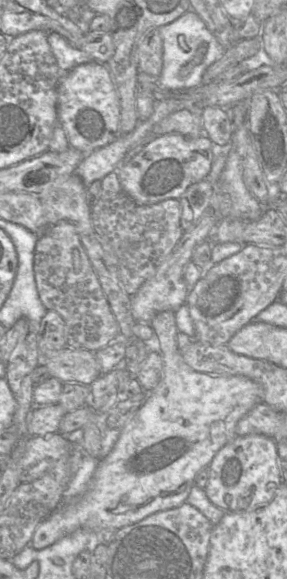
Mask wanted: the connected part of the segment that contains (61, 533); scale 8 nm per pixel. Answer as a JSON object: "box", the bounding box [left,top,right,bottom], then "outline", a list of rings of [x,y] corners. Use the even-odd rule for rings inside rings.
{"box":[31,312,261,549],"outline":[[[175,312],[158,313],[150,324],[156,335],[155,346],[163,360],[163,375],[143,407],[121,430],[114,449],[100,460],[87,491],[78,499],[63,502],[35,530],[31,546],[44,549],[79,529],[104,531],[120,529],[148,516],[176,508],[186,502],[200,470],[208,467],[218,451],[236,436],[238,421],[261,402],[261,389],[244,376],[212,376],[191,369],[183,360],[177,345]]]}

